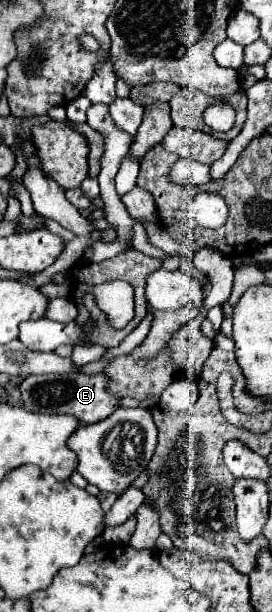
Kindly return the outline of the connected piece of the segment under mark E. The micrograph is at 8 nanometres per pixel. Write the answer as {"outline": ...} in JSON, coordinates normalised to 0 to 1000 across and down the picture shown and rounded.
{"outline":[[[239,609],[239,613],[114,613],[77,626],[85,665],[143,675],[246,675],[276,678],[305,691],[357,691],[393,685],[438,668],[445,649],[408,642],[401,619],[379,609],[313,613],[313,609]]]}

